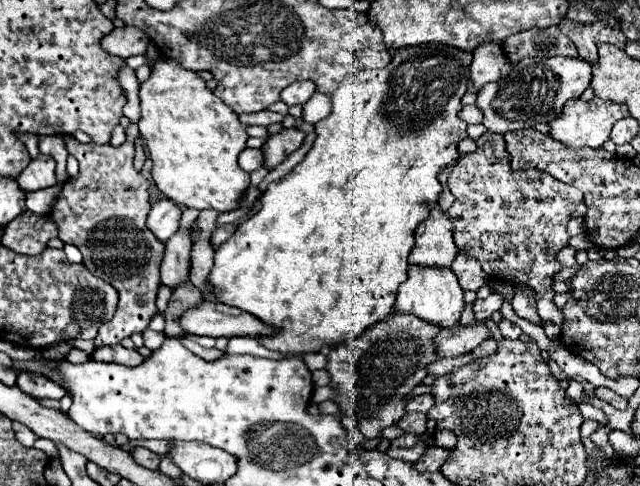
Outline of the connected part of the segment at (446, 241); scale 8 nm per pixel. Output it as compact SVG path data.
M432 205L428 217L416 227L414 233L416 245L408 261L414 265L450 267L458 253L452 233L454 233L454 225L448 213L442 211L438 205Z

